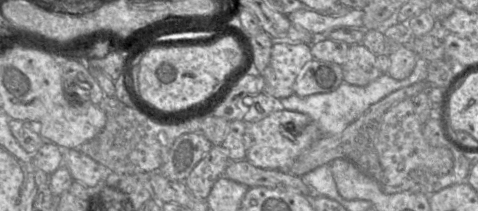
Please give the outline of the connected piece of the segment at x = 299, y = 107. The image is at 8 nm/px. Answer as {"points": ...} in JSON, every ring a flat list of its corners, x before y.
{"points":[[418,57,414,70,403,80,396,80,387,73,382,73,374,81,365,86,342,82,336,90,329,93,313,94,307,97,300,97,294,93,286,98,275,101,278,103,279,108,310,116,318,125,322,135,335,135,336,133,342,132,347,126,357,120,373,104,379,102,392,92,418,82,425,82,427,80,427,65,427,60]]}

